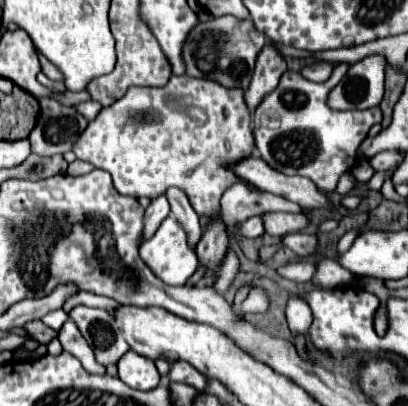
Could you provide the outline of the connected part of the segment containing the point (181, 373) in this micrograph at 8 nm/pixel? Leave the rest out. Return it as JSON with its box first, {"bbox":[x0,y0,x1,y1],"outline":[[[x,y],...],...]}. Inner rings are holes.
{"bbox":[169,362,205,390],"outline":[[[173,362],[171,370],[169,370],[169,380],[171,382],[185,382],[197,390],[205,390],[205,376],[201,372],[197,372],[193,366],[189,366],[187,362]]]}

